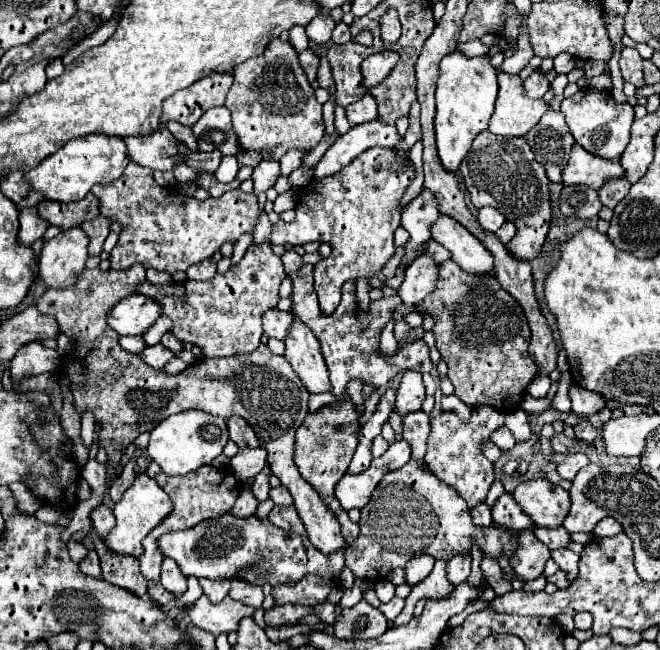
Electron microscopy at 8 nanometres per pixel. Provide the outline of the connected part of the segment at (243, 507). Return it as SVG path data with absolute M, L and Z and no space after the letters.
M242 489L240 497L236 499L236 503L234 503L234 507L230 511L232 511L232 515L236 515L240 519L248 519L248 517L252 517L256 513L256 507L258 507L258 501L252 495L252 491L250 489Z

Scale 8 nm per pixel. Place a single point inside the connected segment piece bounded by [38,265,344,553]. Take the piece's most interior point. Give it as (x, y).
(127, 397)

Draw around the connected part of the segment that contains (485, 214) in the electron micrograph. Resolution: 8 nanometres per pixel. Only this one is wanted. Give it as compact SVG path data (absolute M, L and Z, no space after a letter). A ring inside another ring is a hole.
M482 207L482 209L478 209L478 221L480 221L482 229L494 233L494 231L498 231L498 229L502 227L502 223L504 223L506 219L504 219L504 215L500 215L496 209L492 209L492 207Z

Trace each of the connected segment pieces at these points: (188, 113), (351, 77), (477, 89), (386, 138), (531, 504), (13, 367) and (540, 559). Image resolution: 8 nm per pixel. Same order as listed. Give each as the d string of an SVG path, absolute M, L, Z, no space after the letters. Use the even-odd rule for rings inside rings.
M208 75L196 81L192 87L184 91L176 91L176 95L164 101L162 123L178 121L190 127L210 107L224 105L230 85L232 85L232 75Z
M348 41L344 45L330 45L328 59L332 65L332 75L336 81L336 103L346 107L358 97L364 97L368 89L362 83L360 63L372 55L372 47Z
M454 51L440 63L440 79L436 85L436 145L438 157L446 171L458 171L462 159L466 157L472 139L488 127L490 115L494 111L494 101L498 93L496 69L490 65L488 57L464 57L460 51Z
M370 121L352 127L346 135L338 137L334 145L324 153L324 157L314 165L312 179L324 179L342 171L356 155L370 147L394 147L400 143L394 125L386 125L382 121Z
M546 479L522 481L512 493L522 511L534 521L534 527L558 527L570 509L570 495Z
M34 341L24 345L10 361L10 375L14 383L22 383L28 377L54 371L58 365L60 365L58 351L46 349L42 343Z
M532 529L520 533L520 547L512 557L512 567L523 581L536 579L544 572L544 563L550 559L550 549L534 537Z

